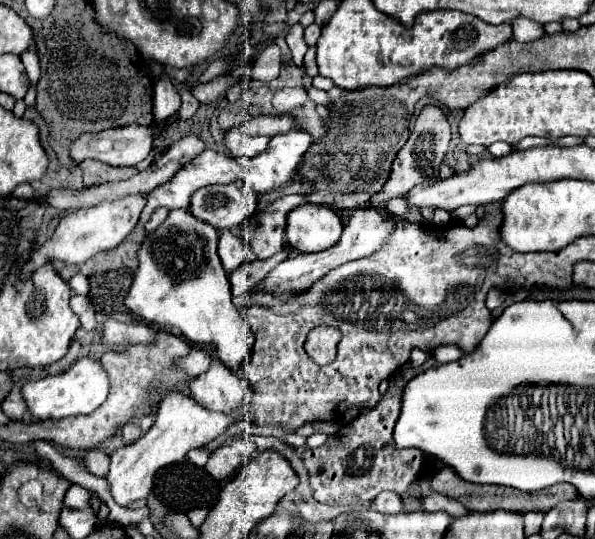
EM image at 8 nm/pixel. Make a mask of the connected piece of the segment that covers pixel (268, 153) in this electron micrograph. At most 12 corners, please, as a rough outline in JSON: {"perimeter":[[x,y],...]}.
{"perimeter":[[273,136],[255,158],[203,150],[147,194],[138,226],[159,206],[187,210],[209,184],[245,180],[257,194],[291,182],[313,140]]}

